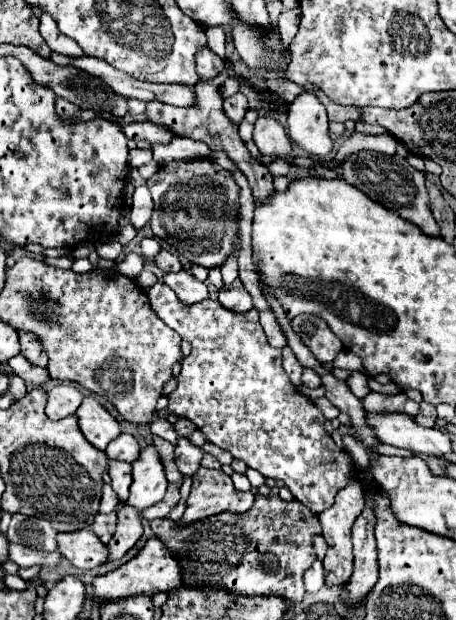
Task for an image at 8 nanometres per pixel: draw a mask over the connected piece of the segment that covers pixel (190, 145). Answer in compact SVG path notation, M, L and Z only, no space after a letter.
M174 138L170 144L152 144L152 158L158 164L166 164L172 160L198 160L206 158L210 154L210 148L198 140L192 138Z

